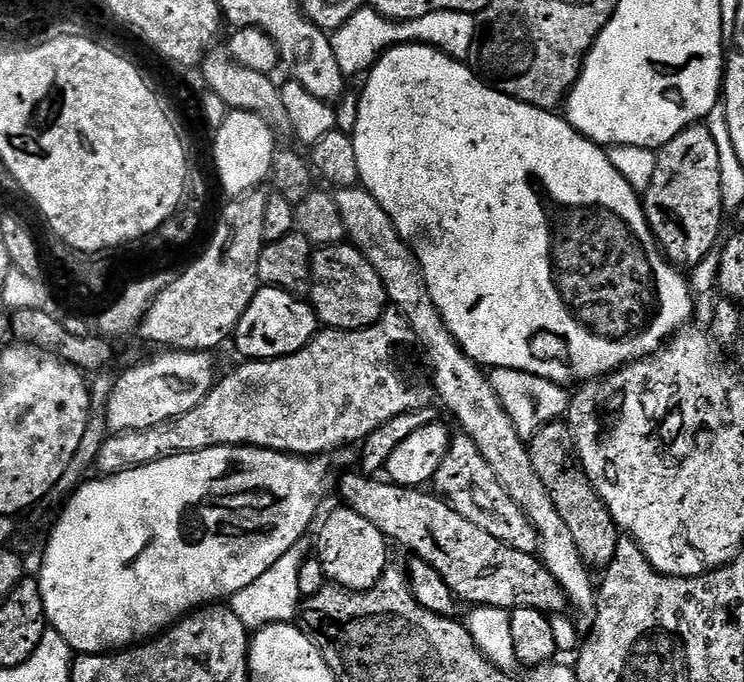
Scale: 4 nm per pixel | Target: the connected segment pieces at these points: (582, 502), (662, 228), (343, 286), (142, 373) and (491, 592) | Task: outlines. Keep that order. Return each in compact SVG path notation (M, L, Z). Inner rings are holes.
M564 422L542 426L542 430L532 436L528 453L534 462L534 470L538 470L538 478L542 478L542 486L550 490L550 498L554 498L558 514L562 514L570 534L574 534L574 542L585 564L593 569L606 569L616 554L622 532L617 528L608 507L600 501L596 485L590 482L584 472L580 454L576 450L575 431L571 427L568 429Z
M707 123L691 124L689 128L670 138L670 142L666 142L656 152L654 178L647 192L643 193L642 199L644 213L648 218L648 224L652 227L652 233L656 235L656 241L673 264L695 266L702 263L703 259L714 251L726 211L722 200L722 169L719 166L718 144Z
M345 242L316 248L311 253L310 303L321 325L332 330L355 332L373 327L384 315L390 301L374 266L370 266L355 244Z
M164 350L153 360L146 360L115 377L116 385L106 406L109 433L150 430L194 410L210 394L218 379L216 364L207 352Z
M355 470L356 472L348 472L340 480L340 496L345 505L349 508L353 508L358 514L362 514L362 518L366 518L374 526L378 526L378 530L382 530L382 534L393 545L401 544L408 552L415 556L415 559L425 560L431 568L438 570L438 574L452 591L453 596L457 601L468 603L468 606L479 606L481 608L533 608L539 612L547 612L549 614L555 614L560 612L564 607L569 607L570 597L565 592L564 587L554 578L554 574L550 574L548 567L544 565L543 560L537 558L533 553L523 552L522 550L514 550L510 546L506 546L502 542L498 542L498 538L494 538L494 534L486 534L486 530L482 530L482 526L474 526L474 522L470 522L470 518L466 518L462 514L458 514L458 510L454 510L452 505L447 500L441 498L439 495L433 494L428 490L421 490L419 488L403 488L397 484L393 484L384 478L373 478L371 475L365 474L363 471Z

